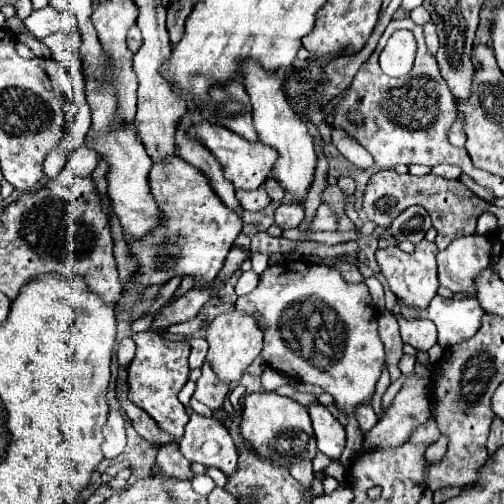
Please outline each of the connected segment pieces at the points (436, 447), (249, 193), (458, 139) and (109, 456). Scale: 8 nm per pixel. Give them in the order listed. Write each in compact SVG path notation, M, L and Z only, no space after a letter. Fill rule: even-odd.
M440 434L440 438L428 446L426 460L428 462L440 462L440 458L446 454L446 448L448 448L448 436Z
M256 188L256 190L236 190L236 198L240 200L242 210L250 210L250 212L264 210L272 202L264 188Z
M458 116L458 118L454 120L454 124L450 126L450 130L448 130L448 140L450 140L454 146L464 148L464 144L466 144L466 132L464 132L464 122L462 122L460 116Z
M110 410L108 422L104 424L104 444L102 452L106 460L116 460L126 446L126 432L124 432L124 418L118 410Z

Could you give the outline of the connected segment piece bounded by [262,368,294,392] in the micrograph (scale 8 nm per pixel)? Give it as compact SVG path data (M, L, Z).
M266 368L264 370L264 374L262 374L262 388L264 390L276 390L278 386L282 386L282 384L290 384L290 386L294 386L294 380L288 380L284 374L278 374L276 370L270 370L270 368Z

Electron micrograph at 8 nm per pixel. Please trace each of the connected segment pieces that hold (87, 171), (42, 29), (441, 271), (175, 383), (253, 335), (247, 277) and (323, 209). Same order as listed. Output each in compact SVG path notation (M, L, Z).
M86 144L76 148L68 158L68 166L74 166L74 172L78 176L90 176L92 170L96 168L96 164L98 164L98 154L92 148L88 150Z
M46 6L42 10L34 10L26 20L24 26L36 36L36 38L46 38L54 32L54 22L58 18L58 12L52 6Z
M470 234L456 238L450 242L448 248L438 252L438 280L442 286L450 288L454 294L466 292L468 296L474 296L474 278L490 264L490 252L492 252L492 242L488 236L482 234Z
M150 331L134 333L132 340L136 342L136 356L128 366L128 398L130 402L146 410L156 420L156 424L174 438L174 442L180 442L188 422L188 414L178 400L178 392L190 376L190 344L187 341L164 340L159 333L155 332L154 335Z
M236 310L216 316L206 326L206 340L210 344L206 362L210 364L214 374L224 384L238 382L246 374L246 368L260 356L260 350L262 350L262 330L260 330L260 326L256 324L254 318L250 318L246 314L238 314Z
M252 270L250 272L242 272L238 282L236 282L236 294L244 296L246 292L252 292L256 284L258 284L258 274L254 274Z
M320 204L312 220L312 230L336 230L336 228L338 228L336 212L328 204Z

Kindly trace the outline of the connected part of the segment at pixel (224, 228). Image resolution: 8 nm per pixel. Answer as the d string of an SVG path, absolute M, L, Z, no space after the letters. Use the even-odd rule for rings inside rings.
M178 154L166 156L162 162L152 162L148 184L162 214L162 222L160 228L150 230L140 240L126 238L130 254L138 264L132 280L144 286L160 286L174 276L190 276L194 278L196 288L212 284L242 230L238 212L224 206L210 188L206 176Z

